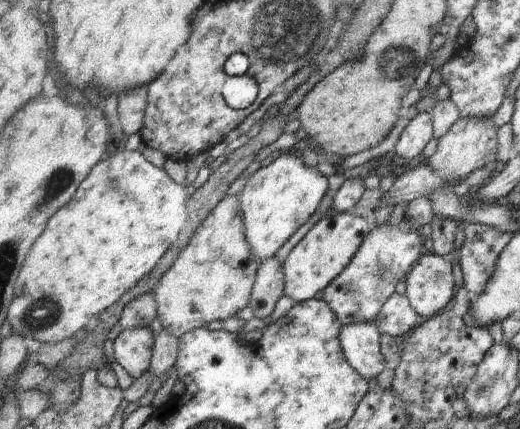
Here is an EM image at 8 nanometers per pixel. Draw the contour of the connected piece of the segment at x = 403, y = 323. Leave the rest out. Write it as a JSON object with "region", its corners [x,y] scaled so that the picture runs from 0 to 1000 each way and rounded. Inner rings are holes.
{"region":[[[763,678],[738,709],[721,755],[733,776],[742,776],[758,790],[779,788],[808,748],[808,732],[785,697]]]}

